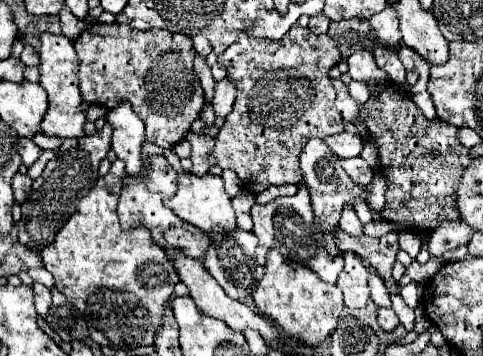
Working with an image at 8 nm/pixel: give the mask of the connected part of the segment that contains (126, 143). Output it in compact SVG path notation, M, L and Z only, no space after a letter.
M119 102L119 106L109 110L105 120L113 128L111 148L117 154L117 158L125 162L127 174L141 174L141 144L145 140L145 126L141 118L131 110L127 102Z

